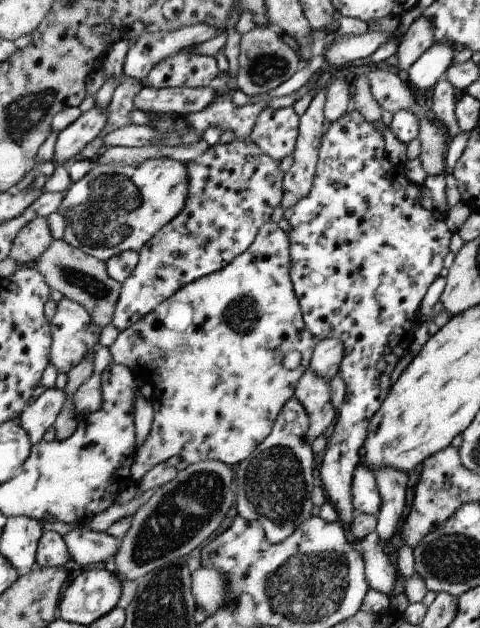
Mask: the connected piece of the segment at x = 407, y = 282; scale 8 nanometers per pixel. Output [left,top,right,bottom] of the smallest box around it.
[284,109,452,532]

